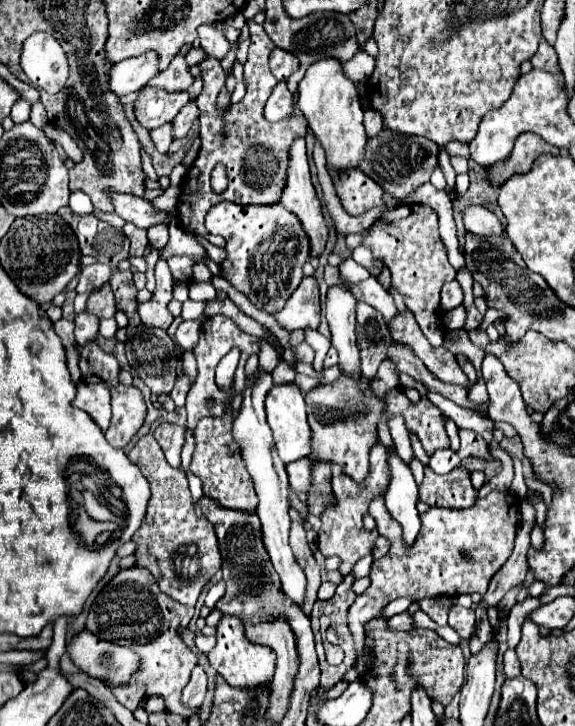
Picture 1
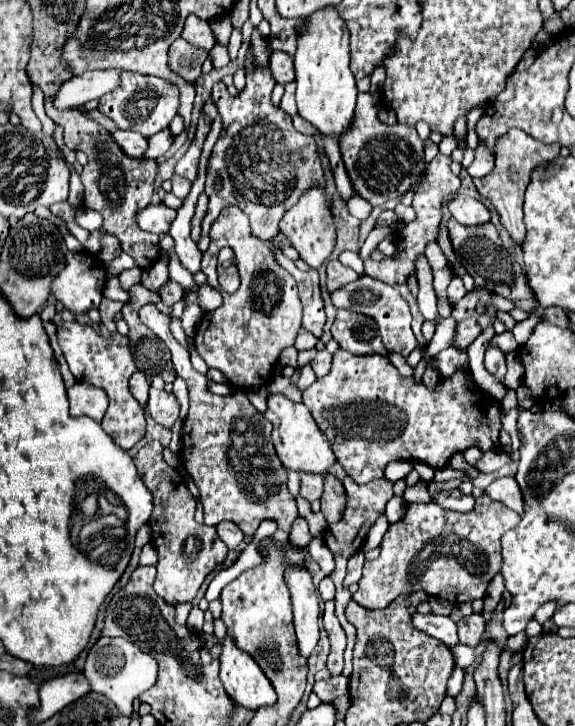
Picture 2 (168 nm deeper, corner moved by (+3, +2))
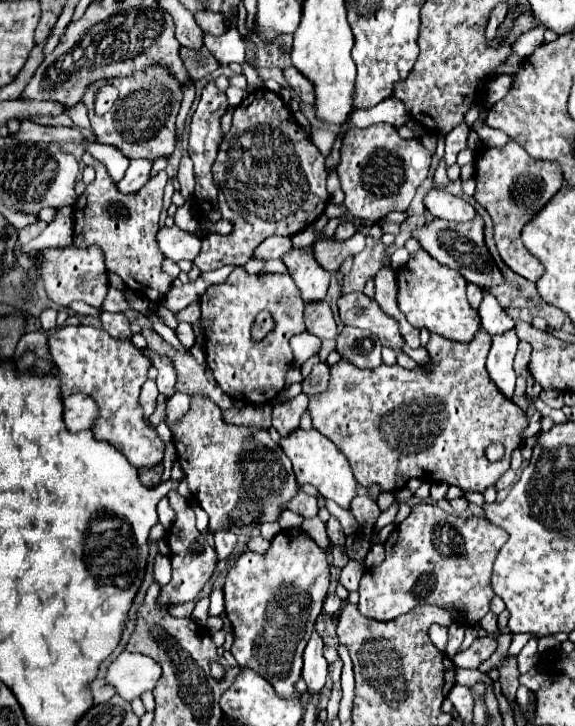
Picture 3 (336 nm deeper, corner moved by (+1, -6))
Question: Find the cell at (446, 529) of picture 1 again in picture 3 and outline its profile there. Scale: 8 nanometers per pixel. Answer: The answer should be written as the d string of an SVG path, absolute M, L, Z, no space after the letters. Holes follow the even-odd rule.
M418 503L412 507L412 513L394 529L390 539L384 543L386 559L380 567L368 569L360 581L360 603L358 609L362 615L378 621L390 621L402 613L408 613L418 603L440 605L440 599L454 599L454 613L460 615L460 623L480 623L480 619L490 609L490 599L494 597L490 585L490 573L494 557L500 547L508 541L508 533L492 525L486 517L456 517L442 511L438 505Z

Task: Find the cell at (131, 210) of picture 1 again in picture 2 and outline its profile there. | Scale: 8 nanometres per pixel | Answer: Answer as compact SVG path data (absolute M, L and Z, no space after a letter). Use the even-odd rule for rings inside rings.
M160 203L160 205L150 205L148 209L142 209L138 217L138 225L142 231L166 235L174 219L176 219L176 211Z

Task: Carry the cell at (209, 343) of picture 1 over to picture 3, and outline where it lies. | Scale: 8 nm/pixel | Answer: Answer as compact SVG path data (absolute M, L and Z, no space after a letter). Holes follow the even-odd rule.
M236 267L226 283L212 285L200 297L202 317L210 317L212 325L204 331L206 365L214 373L214 379L224 393L236 401L248 405L270 403L284 387L284 375L292 367L294 355L290 349L290 337L304 333L304 301L298 297L298 287L290 275L258 273L248 275L242 267ZM260 311L268 311L274 319L274 329L262 341L252 339L252 325Z

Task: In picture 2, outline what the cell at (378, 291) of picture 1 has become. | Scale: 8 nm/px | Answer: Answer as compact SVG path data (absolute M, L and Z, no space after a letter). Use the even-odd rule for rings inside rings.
M330 261L326 265L326 269L328 269L328 281L326 281L326 285L328 285L330 293L336 291L338 287L344 287L350 281L358 279L358 273L354 269L350 269L350 267L344 267L340 261Z

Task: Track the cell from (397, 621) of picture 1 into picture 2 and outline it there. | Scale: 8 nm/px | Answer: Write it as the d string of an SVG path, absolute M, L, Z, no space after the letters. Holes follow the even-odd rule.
M416 613L412 617L412 623L416 623L416 627L424 633L430 633L432 637L436 637L438 641L442 641L446 647L454 647L458 645L458 627L450 617L444 615L420 615Z

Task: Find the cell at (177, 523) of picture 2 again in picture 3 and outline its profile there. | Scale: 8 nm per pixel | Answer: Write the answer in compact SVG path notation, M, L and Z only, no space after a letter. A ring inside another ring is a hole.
M170 491L166 497L170 501L170 507L176 513L174 523L170 525L170 529L166 533L166 541L168 541L168 547L170 547L170 561L172 561L172 581L160 589L158 607L168 609L168 607L174 607L174 605L182 605L186 601L194 601L198 597L198 593L202 591L206 581L212 577L212 573L218 565L218 555L212 547L210 537L196 529L194 511L192 511L188 499L182 497L178 491Z

